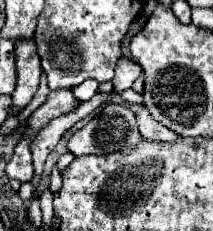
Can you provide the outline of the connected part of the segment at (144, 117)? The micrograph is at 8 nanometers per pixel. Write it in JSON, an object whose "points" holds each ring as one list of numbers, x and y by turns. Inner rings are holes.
{"points":[[141,109,137,113,137,123,139,123,139,131,145,139,153,139,153,141,177,141,179,139,171,129,167,129,159,121,155,121,147,109]]}

